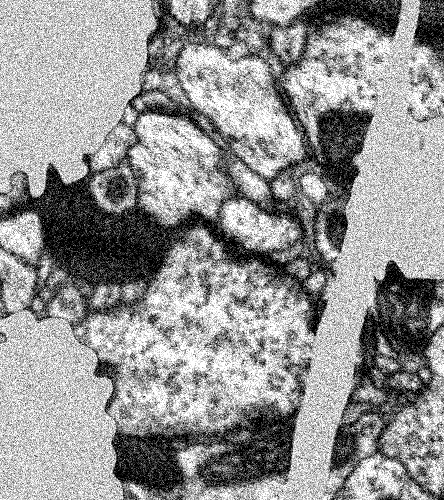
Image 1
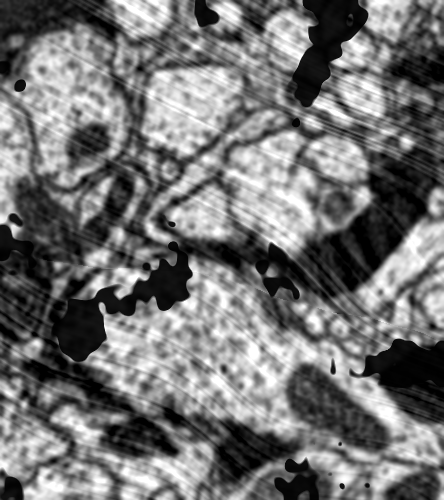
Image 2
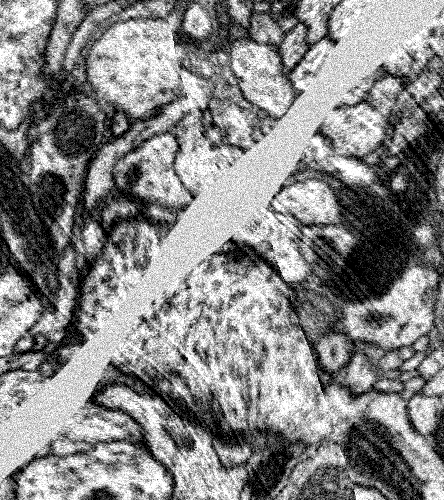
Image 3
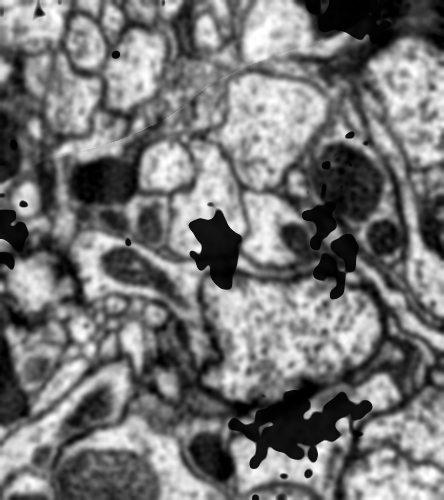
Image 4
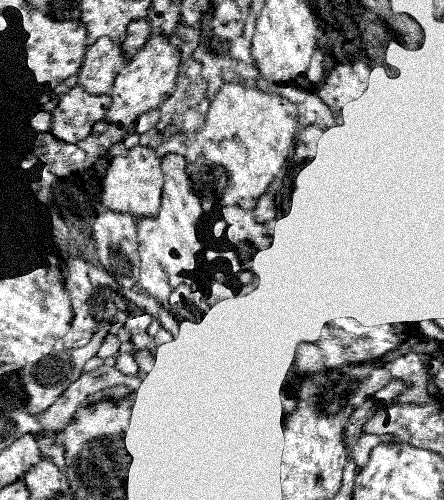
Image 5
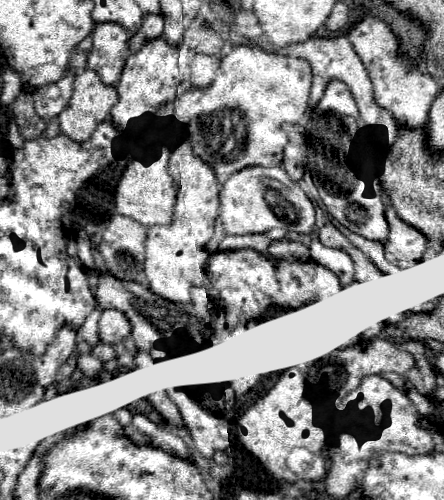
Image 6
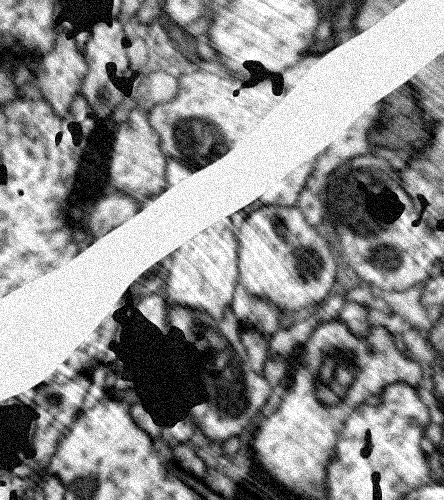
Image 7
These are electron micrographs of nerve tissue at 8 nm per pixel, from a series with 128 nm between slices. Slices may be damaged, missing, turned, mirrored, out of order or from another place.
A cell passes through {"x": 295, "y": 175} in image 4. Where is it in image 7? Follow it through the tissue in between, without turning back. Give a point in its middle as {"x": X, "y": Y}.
{"x": 309, "y": 203}

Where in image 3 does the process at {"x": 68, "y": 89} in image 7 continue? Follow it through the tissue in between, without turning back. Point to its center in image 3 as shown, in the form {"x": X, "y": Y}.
{"x": 358, "y": 126}

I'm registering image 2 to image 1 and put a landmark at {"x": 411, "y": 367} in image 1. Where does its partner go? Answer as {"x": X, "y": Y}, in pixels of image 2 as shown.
{"x": 18, "y": 370}

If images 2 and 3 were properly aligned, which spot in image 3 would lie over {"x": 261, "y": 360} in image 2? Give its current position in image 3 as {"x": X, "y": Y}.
{"x": 287, "y": 341}

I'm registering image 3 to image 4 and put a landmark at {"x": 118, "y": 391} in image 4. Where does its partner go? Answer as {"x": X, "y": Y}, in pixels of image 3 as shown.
{"x": 355, "y": 442}

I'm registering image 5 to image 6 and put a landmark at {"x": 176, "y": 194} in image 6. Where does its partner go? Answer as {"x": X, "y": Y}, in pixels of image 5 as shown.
{"x": 162, "y": 192}

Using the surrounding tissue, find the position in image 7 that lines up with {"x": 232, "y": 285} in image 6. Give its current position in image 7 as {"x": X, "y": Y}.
{"x": 249, "y": 345}

